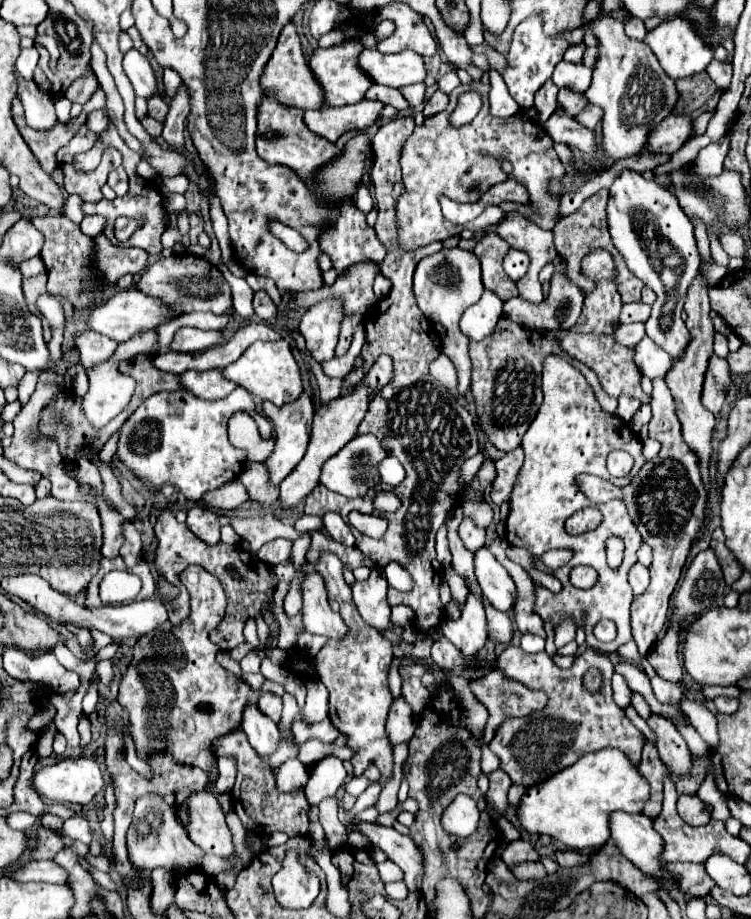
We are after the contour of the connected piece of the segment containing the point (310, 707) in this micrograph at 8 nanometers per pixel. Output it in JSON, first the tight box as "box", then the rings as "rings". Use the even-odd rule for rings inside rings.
{"box":[300,678,328,724],"rings":[[[318,678],[306,683],[305,705],[300,711],[302,720],[310,724],[319,723],[328,717],[328,690]]]}

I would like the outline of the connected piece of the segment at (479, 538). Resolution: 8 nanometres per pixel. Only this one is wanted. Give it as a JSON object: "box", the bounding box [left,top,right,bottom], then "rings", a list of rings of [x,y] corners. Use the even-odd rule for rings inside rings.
{"box":[458,518,484,554],"rings":[[[464,518],[464,520],[462,520],[458,534],[460,534],[460,540],[464,542],[466,550],[470,550],[472,554],[474,554],[480,546],[484,546],[484,530],[478,528],[470,518]]]}

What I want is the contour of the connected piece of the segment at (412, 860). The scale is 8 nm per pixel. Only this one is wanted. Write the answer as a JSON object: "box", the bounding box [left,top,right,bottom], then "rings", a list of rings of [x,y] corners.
{"box":[348,820,422,892],"rings":[[[354,820],[348,824],[348,832],[360,832],[374,846],[382,848],[386,852],[386,856],[402,868],[408,890],[410,892],[420,890],[422,854],[420,854],[418,846],[412,842],[410,836],[402,836],[394,828],[382,826],[378,822],[358,822],[356,824]]]}

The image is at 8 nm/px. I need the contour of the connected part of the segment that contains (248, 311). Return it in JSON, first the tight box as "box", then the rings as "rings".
{"box":[218,264,254,320],"rings":[[[220,264],[218,268],[222,270],[224,278],[228,280],[230,288],[232,288],[235,313],[240,314],[244,320],[252,318],[252,316],[254,316],[254,308],[252,304],[254,291],[248,286],[246,280],[238,280],[238,278],[234,278],[234,275],[230,273],[230,270],[228,270],[224,264]]]}

